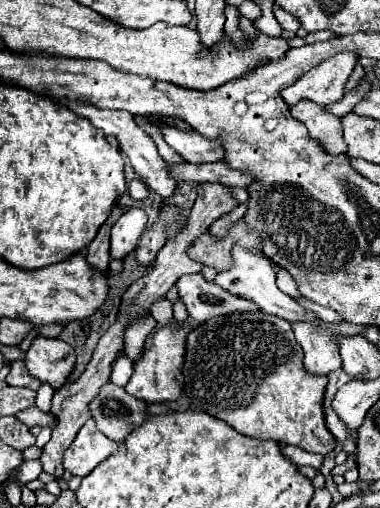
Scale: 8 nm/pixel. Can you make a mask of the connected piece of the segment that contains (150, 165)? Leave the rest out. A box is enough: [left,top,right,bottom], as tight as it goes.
[59,101,177,197]

